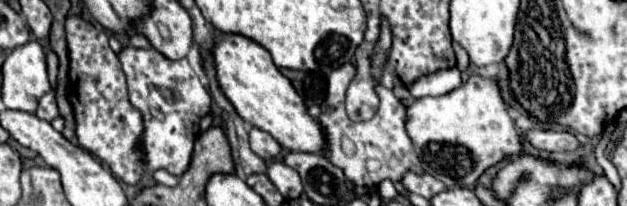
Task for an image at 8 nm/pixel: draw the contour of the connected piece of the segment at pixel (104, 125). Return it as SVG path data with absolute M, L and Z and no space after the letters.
M67 17L65 23L69 45L69 101L75 111L75 135L79 145L101 159L115 177L125 183L137 183L141 179L141 151L139 139L143 133L141 113L135 111L127 99L125 75L121 71L117 55L107 43L107 33L93 27L81 17Z

